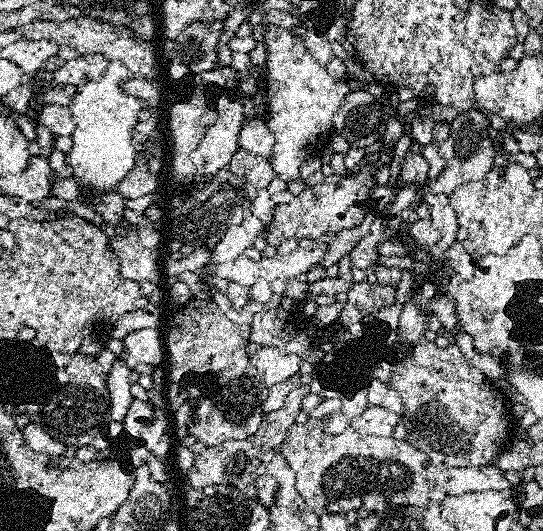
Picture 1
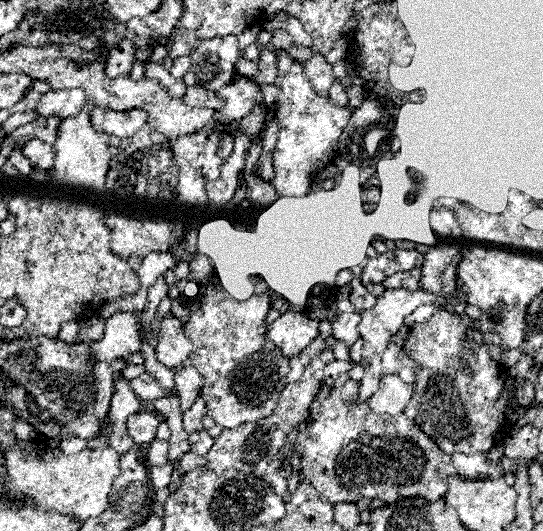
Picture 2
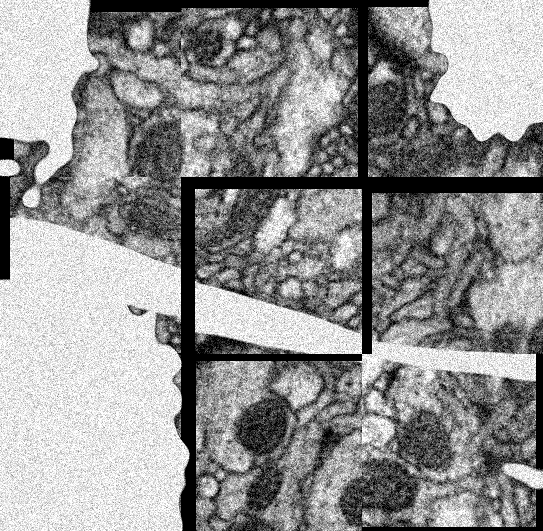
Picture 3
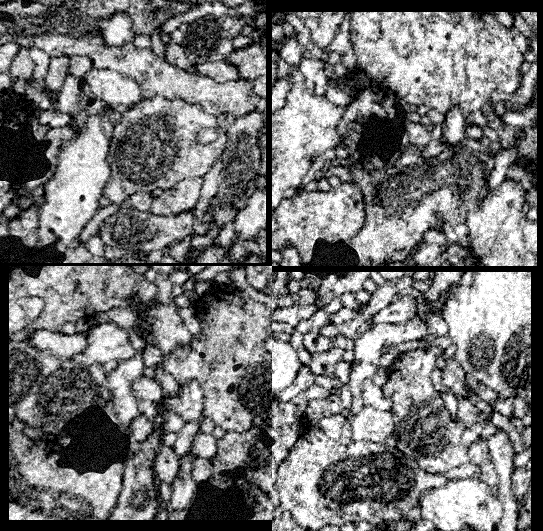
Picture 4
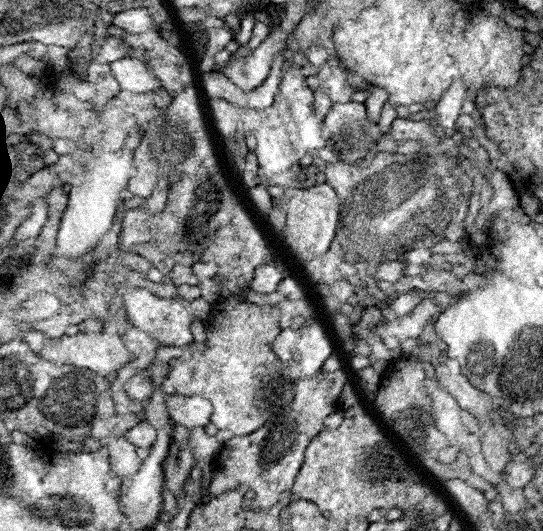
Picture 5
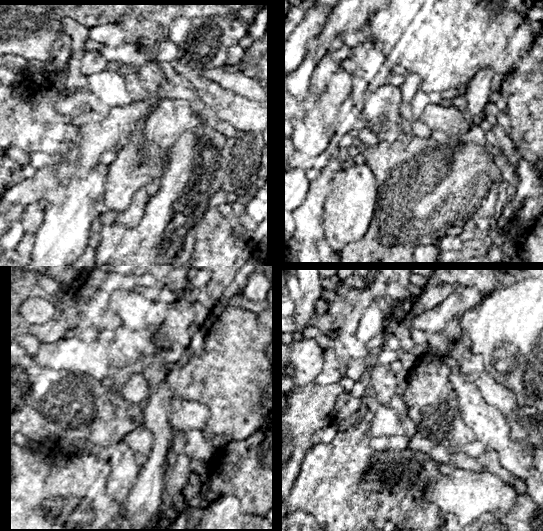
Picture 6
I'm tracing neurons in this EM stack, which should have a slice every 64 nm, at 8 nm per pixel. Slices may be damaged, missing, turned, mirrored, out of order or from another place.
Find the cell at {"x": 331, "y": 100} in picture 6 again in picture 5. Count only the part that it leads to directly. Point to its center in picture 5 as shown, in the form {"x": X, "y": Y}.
{"x": 293, "y": 86}

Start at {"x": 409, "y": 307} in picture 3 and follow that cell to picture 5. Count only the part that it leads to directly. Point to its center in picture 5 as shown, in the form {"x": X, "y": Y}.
{"x": 404, "y": 305}

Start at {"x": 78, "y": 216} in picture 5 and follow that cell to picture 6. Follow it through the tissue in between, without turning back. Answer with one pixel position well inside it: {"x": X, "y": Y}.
{"x": 64, "y": 237}

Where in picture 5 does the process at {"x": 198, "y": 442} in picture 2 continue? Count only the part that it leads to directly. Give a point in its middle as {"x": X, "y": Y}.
{"x": 204, "y": 448}

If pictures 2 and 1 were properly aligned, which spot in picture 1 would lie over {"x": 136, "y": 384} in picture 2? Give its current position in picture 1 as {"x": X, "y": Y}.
{"x": 151, "y": 395}

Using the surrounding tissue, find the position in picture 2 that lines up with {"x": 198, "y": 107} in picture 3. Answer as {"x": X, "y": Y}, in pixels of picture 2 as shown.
{"x": 196, "y": 134}

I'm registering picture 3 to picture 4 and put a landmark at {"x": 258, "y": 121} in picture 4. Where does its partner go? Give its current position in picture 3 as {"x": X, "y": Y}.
{"x": 260, "y": 125}

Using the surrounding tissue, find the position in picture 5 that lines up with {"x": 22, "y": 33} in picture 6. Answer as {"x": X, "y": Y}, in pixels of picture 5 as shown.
{"x": 43, "y": 19}

